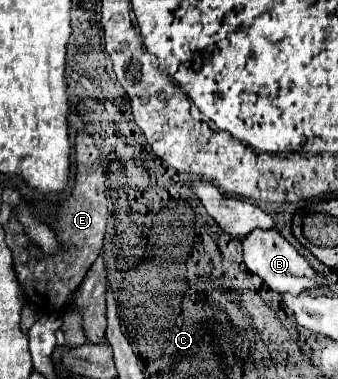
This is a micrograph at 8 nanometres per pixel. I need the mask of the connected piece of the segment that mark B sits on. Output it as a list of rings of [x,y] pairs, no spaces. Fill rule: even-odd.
[[[254,229],[250,235],[246,235],[246,239],[242,239],[242,249],[244,249],[246,267],[254,275],[262,277],[264,283],[276,293],[298,295],[302,291],[322,285],[322,277],[308,265],[308,261],[276,229],[270,229],[270,231]]]

